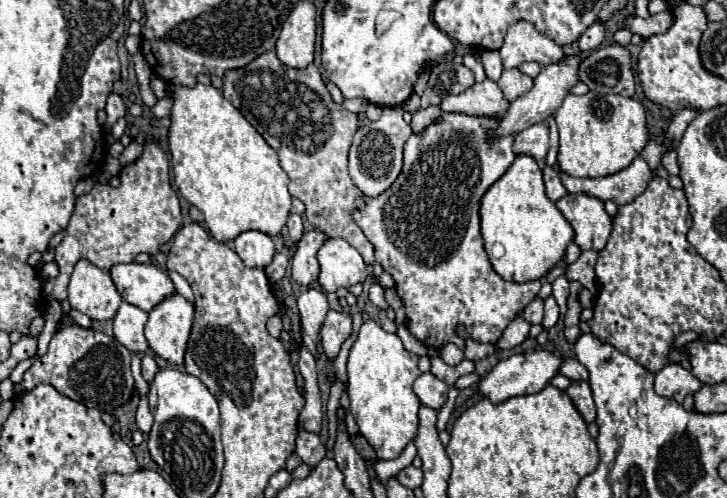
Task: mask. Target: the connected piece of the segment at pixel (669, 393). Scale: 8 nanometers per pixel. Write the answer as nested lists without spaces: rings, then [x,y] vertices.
[[[668,363],[656,373],[654,389],[658,395],[682,403],[684,397],[690,393],[696,393],[700,385],[702,383],[696,377],[692,377],[688,369],[680,367],[678,363]]]

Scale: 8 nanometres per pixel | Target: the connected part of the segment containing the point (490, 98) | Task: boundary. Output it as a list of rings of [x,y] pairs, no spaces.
[[[490,79],[474,83],[462,93],[450,93],[440,101],[442,111],[456,111],[468,115],[490,115],[504,117],[508,111],[508,101],[504,99],[498,85]]]

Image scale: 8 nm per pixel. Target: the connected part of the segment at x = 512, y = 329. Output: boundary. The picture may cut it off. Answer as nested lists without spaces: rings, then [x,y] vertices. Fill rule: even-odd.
[[[516,317],[500,335],[500,339],[496,341],[496,349],[512,349],[516,345],[520,345],[530,333],[530,323],[524,317]]]

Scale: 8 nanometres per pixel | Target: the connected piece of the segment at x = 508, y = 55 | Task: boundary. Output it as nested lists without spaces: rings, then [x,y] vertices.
[[[516,21],[514,25],[510,25],[504,37],[500,55],[504,67],[510,69],[518,67],[524,61],[536,61],[540,65],[548,65],[552,61],[558,61],[564,55],[564,51],[548,35],[540,33],[532,23]]]

